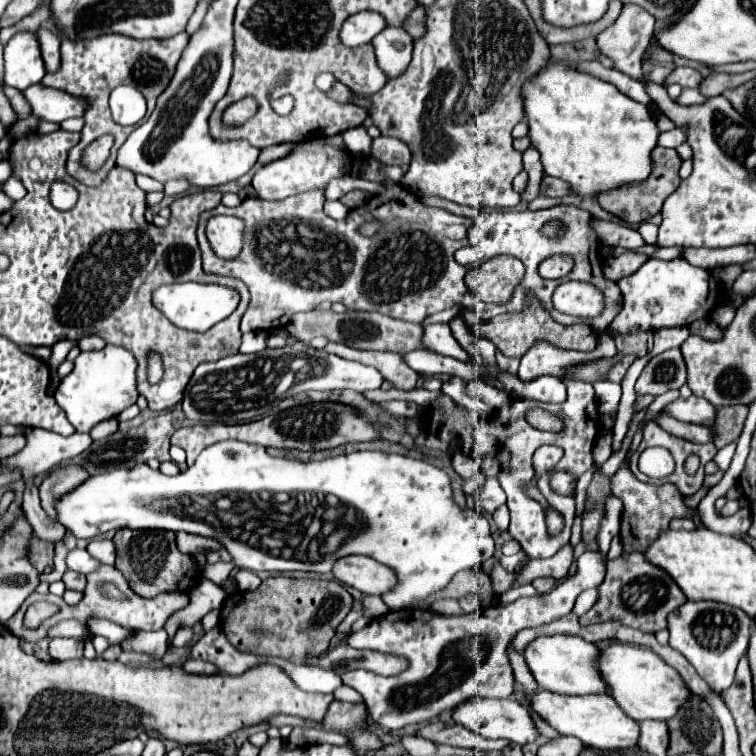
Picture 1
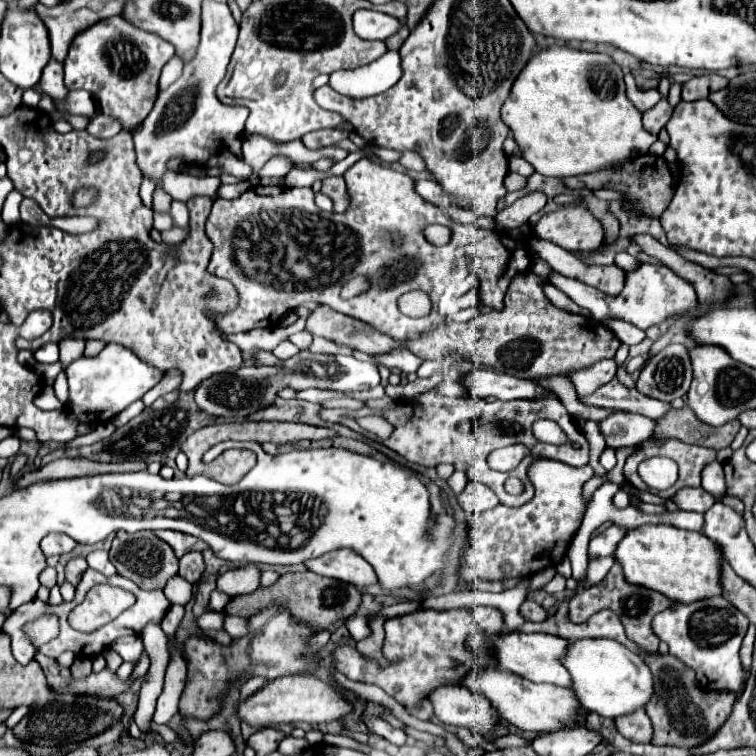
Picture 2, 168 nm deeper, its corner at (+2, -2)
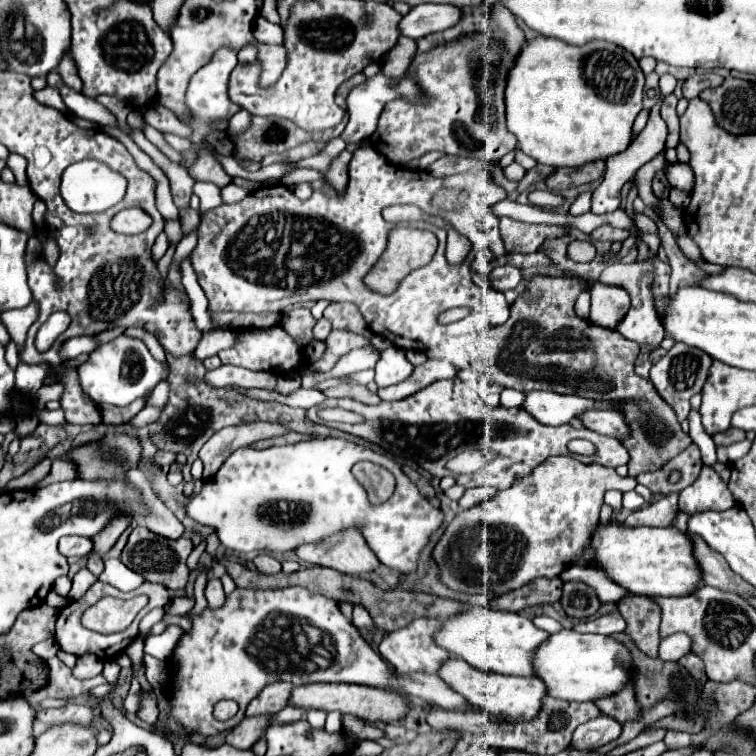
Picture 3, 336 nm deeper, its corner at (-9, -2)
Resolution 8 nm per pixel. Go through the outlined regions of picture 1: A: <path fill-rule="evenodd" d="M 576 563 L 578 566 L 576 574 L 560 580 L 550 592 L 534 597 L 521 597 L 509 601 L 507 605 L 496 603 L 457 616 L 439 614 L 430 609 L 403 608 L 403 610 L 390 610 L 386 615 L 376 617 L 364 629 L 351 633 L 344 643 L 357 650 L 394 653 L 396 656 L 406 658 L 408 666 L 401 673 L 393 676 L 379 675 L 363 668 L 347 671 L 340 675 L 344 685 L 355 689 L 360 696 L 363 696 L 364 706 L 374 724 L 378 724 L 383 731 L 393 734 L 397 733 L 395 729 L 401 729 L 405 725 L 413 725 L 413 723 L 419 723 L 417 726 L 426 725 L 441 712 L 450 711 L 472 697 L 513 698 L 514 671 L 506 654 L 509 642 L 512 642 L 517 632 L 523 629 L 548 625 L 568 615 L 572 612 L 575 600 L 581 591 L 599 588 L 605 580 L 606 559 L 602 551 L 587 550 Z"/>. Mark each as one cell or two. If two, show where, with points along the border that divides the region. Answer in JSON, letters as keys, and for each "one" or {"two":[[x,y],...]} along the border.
{"A":"one"}

